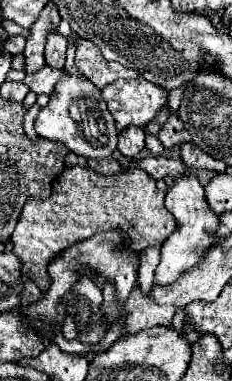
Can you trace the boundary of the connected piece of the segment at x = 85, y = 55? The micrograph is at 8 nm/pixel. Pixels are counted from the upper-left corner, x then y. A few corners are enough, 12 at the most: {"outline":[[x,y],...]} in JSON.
{"outline":[[77,41],[75,65],[99,89],[137,71],[105,61],[93,41]]}

